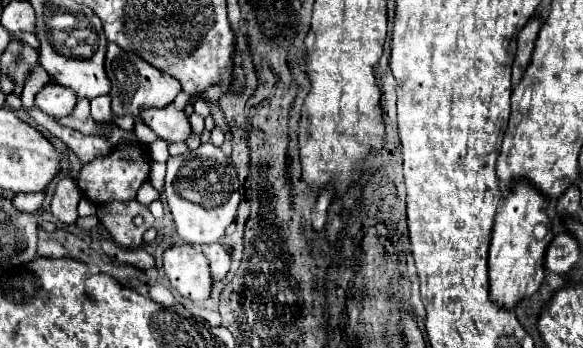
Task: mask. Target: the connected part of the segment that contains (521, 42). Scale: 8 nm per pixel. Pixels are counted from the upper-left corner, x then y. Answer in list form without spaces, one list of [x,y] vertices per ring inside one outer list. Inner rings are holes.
[[[534,16],[534,18],[530,18],[530,22],[518,34],[518,52],[516,52],[516,58],[514,58],[514,64],[512,64],[512,86],[518,86],[524,70],[530,62],[530,56],[532,56],[532,50],[534,50],[534,40],[538,36],[540,24],[542,24],[542,20],[538,16]]]

